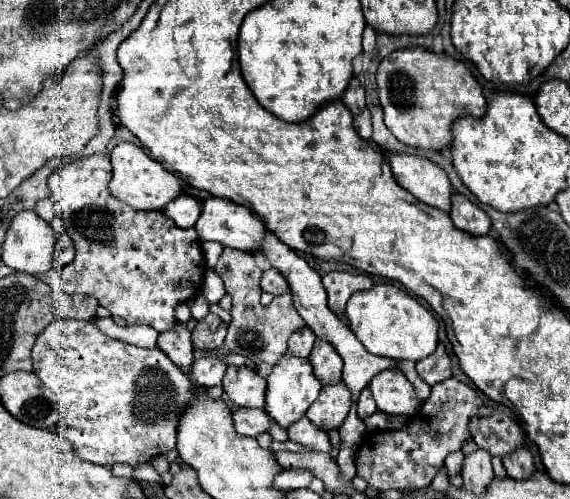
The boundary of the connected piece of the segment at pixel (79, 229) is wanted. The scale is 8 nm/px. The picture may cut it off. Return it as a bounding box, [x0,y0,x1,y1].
[50,153,206,331]

